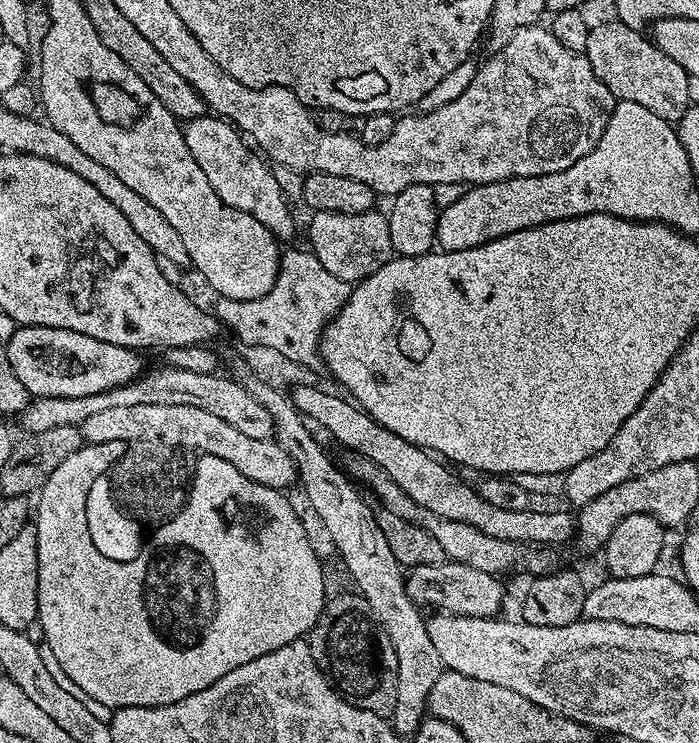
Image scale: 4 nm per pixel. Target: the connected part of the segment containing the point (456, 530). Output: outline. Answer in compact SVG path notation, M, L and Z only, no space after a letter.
M345 451L343 453L342 468L353 481L359 482L369 493L380 499L379 507L390 514L398 514L398 518L406 518L406 522L414 522L430 534L438 546L442 546L445 557L453 564L465 564L474 566L474 570L486 570L486 574L500 576L504 572L512 572L515 568L524 568L531 574L547 574L553 571L554 564L547 556L547 551L537 550L527 544L519 544L517 540L503 540L502 538L490 538L490 534L482 534L482 530L474 530L474 526L466 526L466 522L454 522L450 518L442 518L414 502L410 494L403 492L389 476L386 475L374 462L358 452Z

